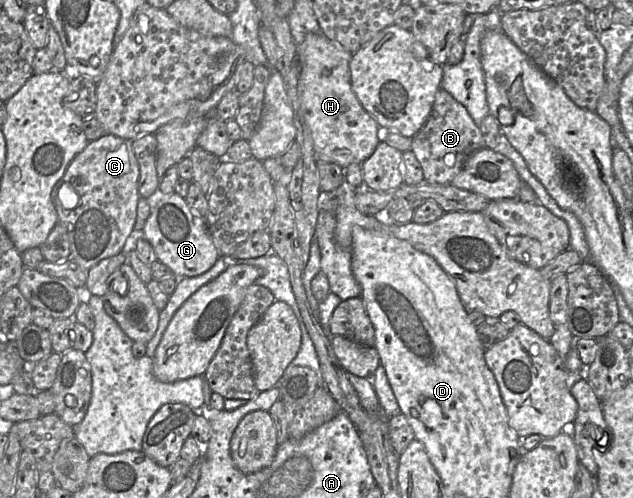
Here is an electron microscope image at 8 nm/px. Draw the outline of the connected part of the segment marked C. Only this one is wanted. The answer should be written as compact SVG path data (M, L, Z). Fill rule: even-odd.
M113 134L91 141L69 164L63 178L52 191L59 222L66 226L71 246L70 258L81 268L90 270L100 261L121 253L134 229L137 207L139 164L132 141ZM66 183L79 195L78 206L68 210L62 206L59 189Z

